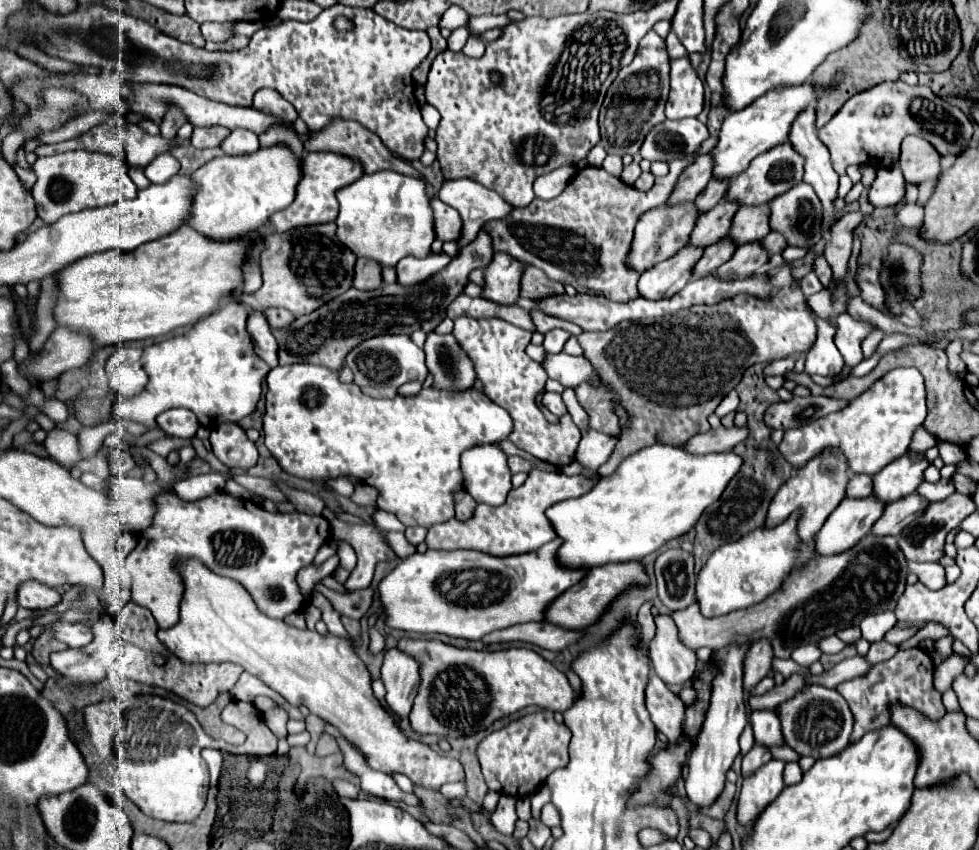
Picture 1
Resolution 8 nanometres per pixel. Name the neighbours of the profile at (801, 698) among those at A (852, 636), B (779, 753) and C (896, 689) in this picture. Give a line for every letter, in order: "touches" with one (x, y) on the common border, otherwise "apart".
A: apart
B: touches (792, 749)
C: touches (850, 711)

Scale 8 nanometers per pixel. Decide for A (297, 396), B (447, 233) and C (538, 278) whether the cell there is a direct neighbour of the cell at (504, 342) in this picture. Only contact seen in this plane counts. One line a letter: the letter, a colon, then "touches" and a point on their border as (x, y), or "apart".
A: touches (503, 408)
B: apart
C: apart

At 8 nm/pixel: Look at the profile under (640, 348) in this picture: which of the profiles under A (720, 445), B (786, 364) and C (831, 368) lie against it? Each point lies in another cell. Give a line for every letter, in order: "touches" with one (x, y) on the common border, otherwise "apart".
A: touches (697, 434)
B: touches (780, 357)
C: touches (815, 336)

